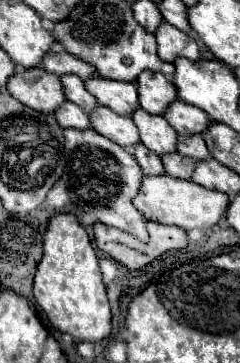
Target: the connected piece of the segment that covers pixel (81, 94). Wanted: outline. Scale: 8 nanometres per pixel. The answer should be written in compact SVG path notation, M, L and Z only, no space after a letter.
M62 75L62 85L64 85L64 93L66 93L66 99L76 103L78 107L82 107L86 113L92 113L94 107L98 105L96 97L90 95L82 83L80 77L76 75Z

